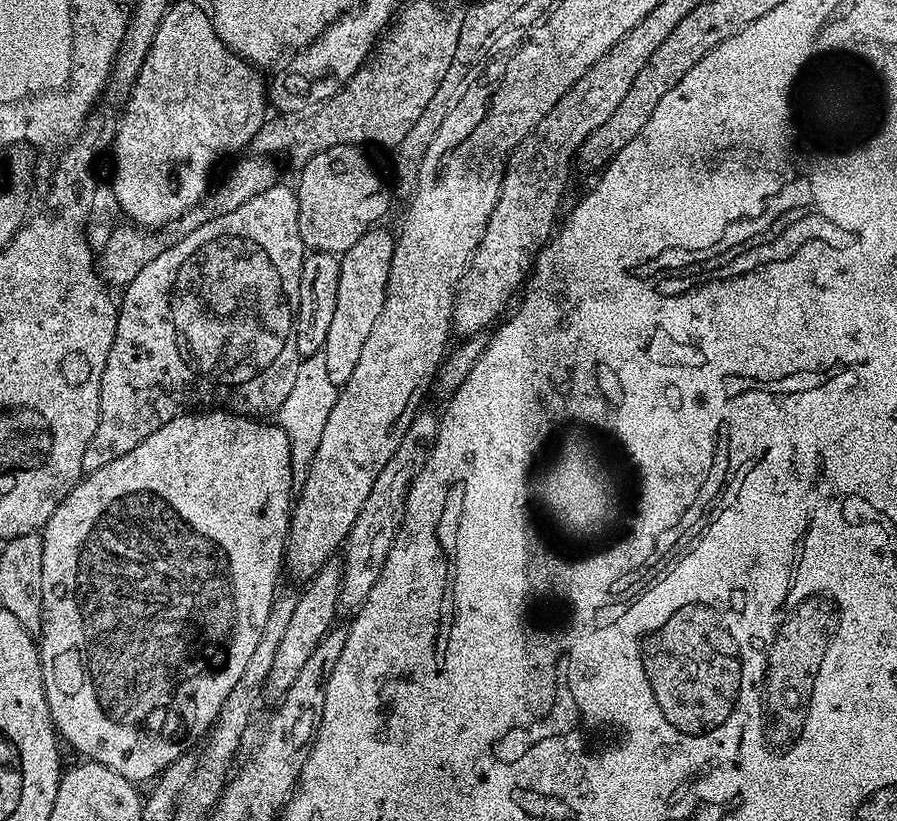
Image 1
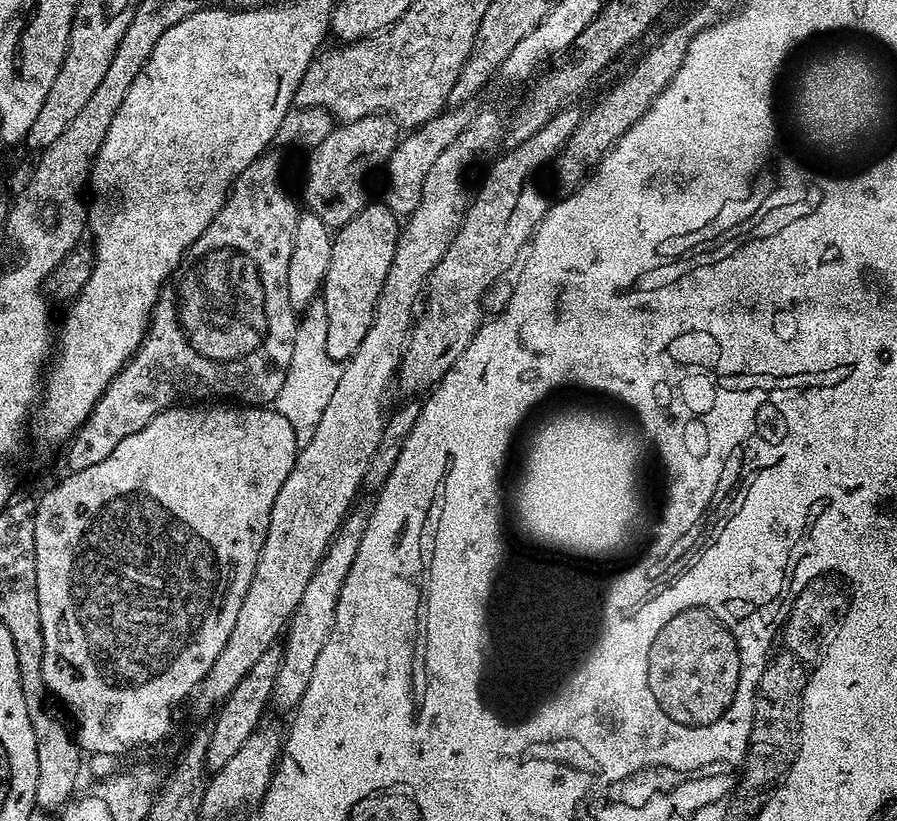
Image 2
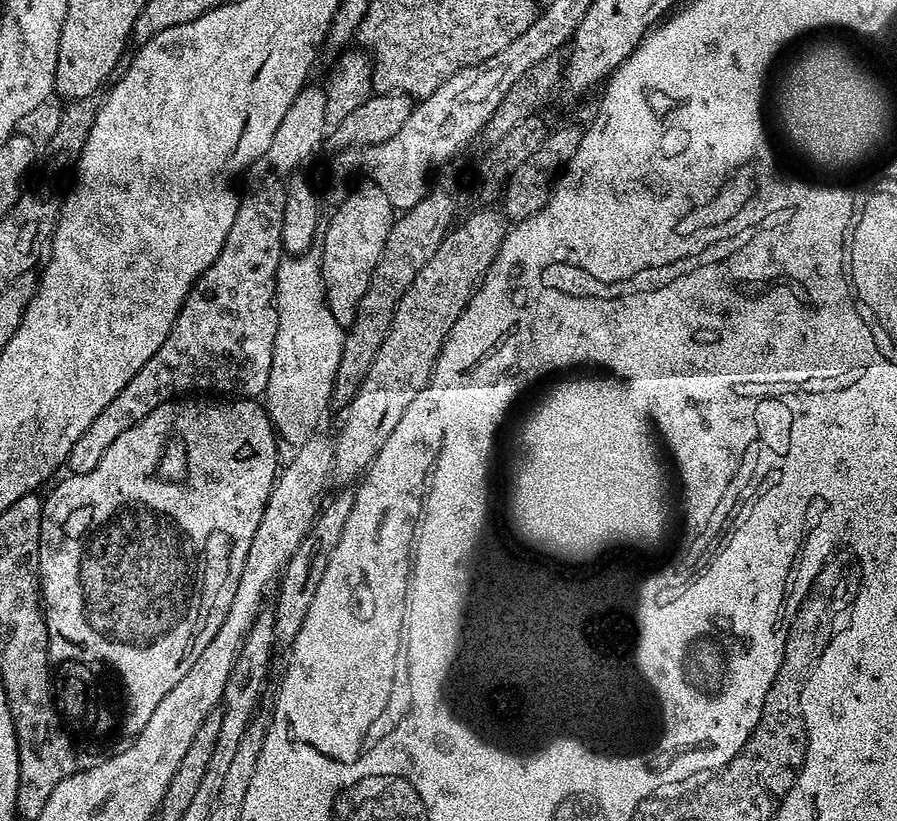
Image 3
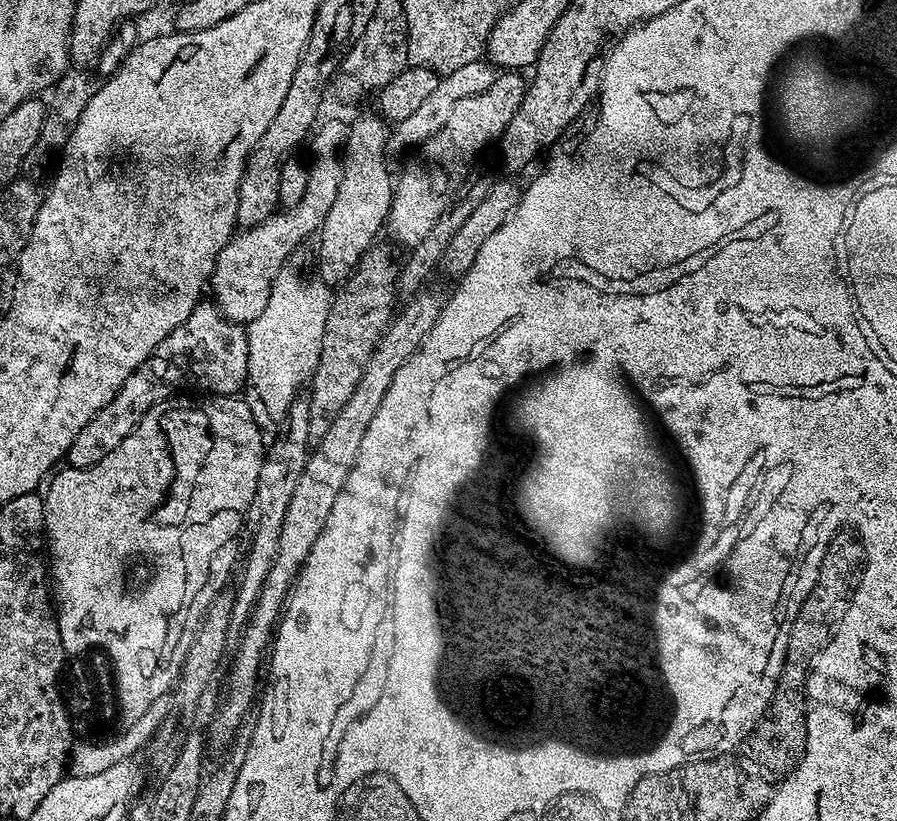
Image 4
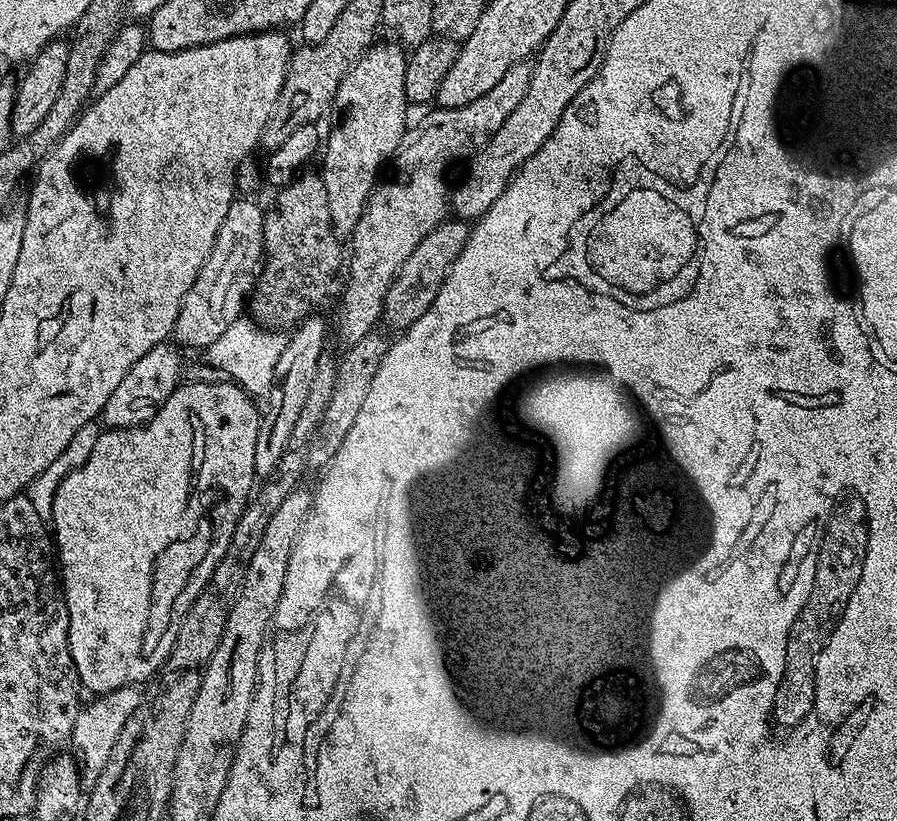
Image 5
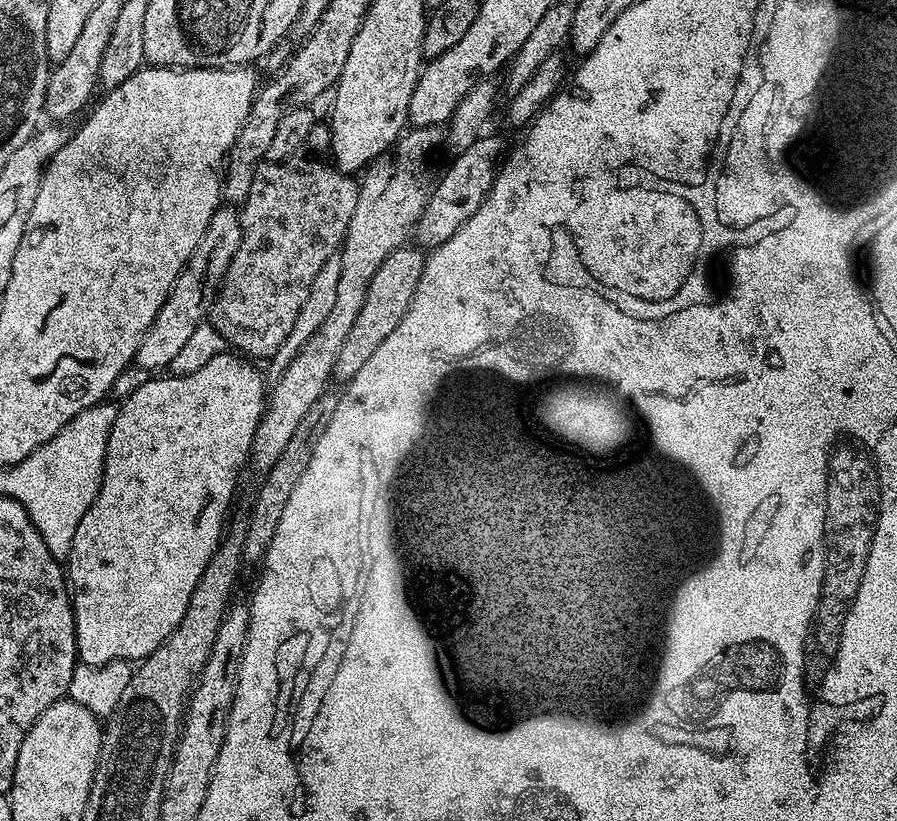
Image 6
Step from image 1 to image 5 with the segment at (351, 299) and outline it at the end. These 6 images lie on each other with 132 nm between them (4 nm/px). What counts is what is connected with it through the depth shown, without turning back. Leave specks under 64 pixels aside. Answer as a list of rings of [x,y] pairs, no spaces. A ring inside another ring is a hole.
[[[373,43],[372,47],[361,56],[360,61],[342,78],[342,86],[338,86],[338,94],[334,101],[336,125],[326,132],[326,143],[322,148],[324,169],[319,169],[318,175],[324,182],[326,202],[330,202],[332,231],[341,238],[351,237],[354,226],[358,226],[358,218],[362,218],[362,210],[370,198],[372,189],[378,183],[382,169],[400,149],[404,133],[410,127],[410,119],[408,120],[410,102],[406,98],[408,56],[399,43],[380,43]]]

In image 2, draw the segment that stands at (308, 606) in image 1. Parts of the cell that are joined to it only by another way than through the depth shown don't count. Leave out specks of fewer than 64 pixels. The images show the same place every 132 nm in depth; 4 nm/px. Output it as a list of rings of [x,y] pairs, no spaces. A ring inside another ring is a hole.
[[[273,646],[250,666],[246,678],[234,686],[234,690],[229,694],[224,703],[219,707],[216,721],[213,722],[212,728],[208,732],[208,763],[209,769],[215,770],[226,766],[234,754],[238,754],[238,749],[261,727],[260,718],[264,710],[268,710],[272,699],[272,690],[274,688],[274,678],[278,678],[278,666],[282,666],[282,651],[279,647]]]

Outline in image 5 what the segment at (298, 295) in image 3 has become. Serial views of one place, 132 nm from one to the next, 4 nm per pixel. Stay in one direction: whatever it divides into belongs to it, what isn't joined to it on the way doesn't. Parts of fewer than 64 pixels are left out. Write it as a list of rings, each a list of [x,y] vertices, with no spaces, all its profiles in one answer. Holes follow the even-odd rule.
[[[241,318],[230,322],[210,346],[203,349],[202,356],[208,359],[212,368],[225,372],[225,377],[239,384],[253,398],[267,397],[274,382],[274,366],[278,366],[278,357],[284,349],[285,333],[271,332],[271,327],[252,318]]]

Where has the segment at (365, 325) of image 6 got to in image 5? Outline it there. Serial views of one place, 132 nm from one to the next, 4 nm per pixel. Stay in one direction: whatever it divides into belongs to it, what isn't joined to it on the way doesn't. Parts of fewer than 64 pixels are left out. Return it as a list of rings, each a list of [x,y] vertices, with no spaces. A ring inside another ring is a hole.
[[[445,218],[438,226],[434,226],[434,230],[430,230],[430,234],[426,234],[426,238],[422,238],[422,242],[418,242],[418,246],[414,246],[414,254],[402,262],[384,299],[382,320],[385,325],[388,323],[396,330],[403,330],[409,328],[419,316],[426,314],[426,310],[430,310],[434,298],[438,298],[438,290],[442,290],[442,282],[448,277],[448,271],[466,246],[469,231],[469,225],[465,221]]]

